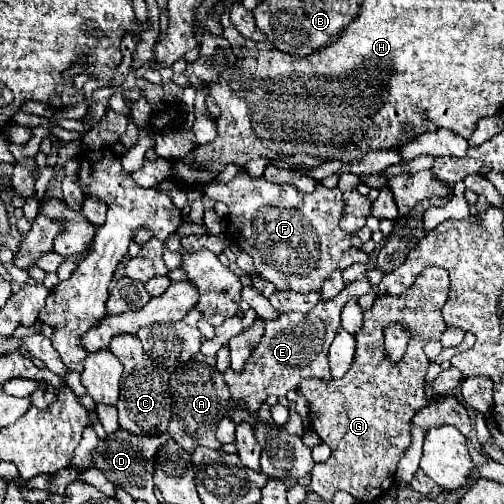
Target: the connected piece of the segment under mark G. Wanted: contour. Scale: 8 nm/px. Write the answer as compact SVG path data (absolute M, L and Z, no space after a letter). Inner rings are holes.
M428 266L420 280L400 296L378 296L372 310L364 312L364 324L356 332L356 352L350 370L330 382L306 380L300 392L310 406L312 430L330 446L332 456L322 470L312 470L312 492L322 500L330 500L338 490L352 494L360 502L374 502L388 494L396 480L396 464L410 446L410 418L428 404L424 394L424 374L428 358L422 350L426 340L438 340L446 324L442 306L448 298L448 274L442 268ZM390 322L402 322L410 328L412 340L400 364L388 362L382 350L382 328Z

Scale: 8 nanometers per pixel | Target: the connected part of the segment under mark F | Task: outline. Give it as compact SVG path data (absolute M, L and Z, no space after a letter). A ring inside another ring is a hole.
M240 172L228 184L216 180L202 184L202 192L212 200L226 202L230 208L226 220L230 240L252 256L256 272L278 290L320 292L320 284L334 270L370 260L362 250L354 250L350 244L352 236L338 228L338 218L342 218L344 210L342 192L338 188L328 190L318 184L312 194L306 194L290 184L270 184L264 176L252 178Z

